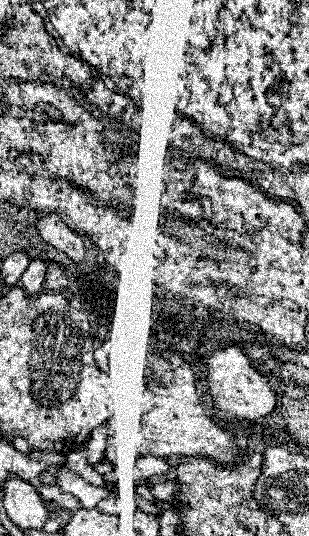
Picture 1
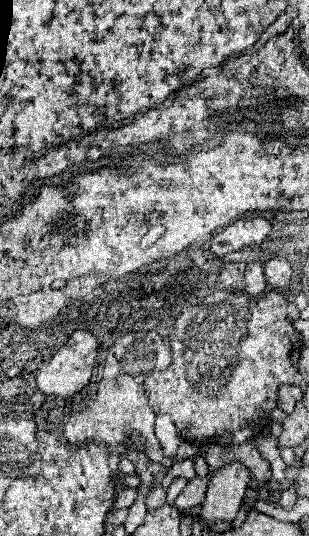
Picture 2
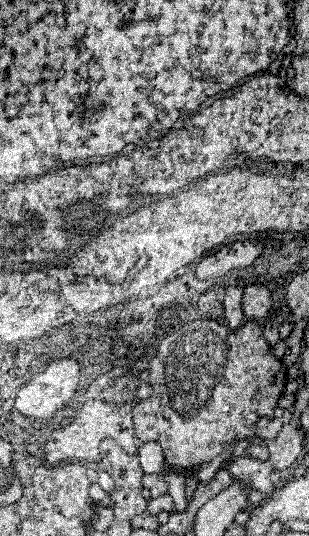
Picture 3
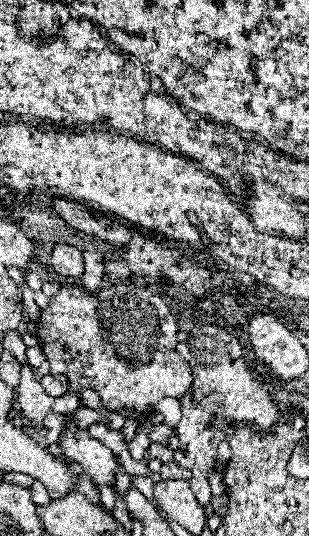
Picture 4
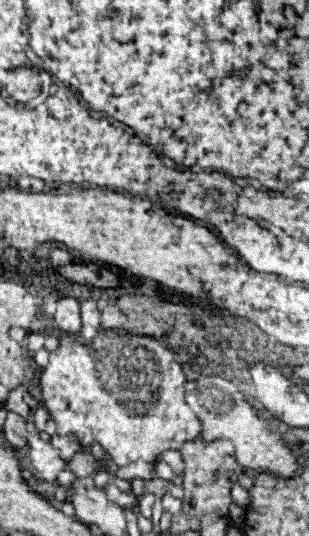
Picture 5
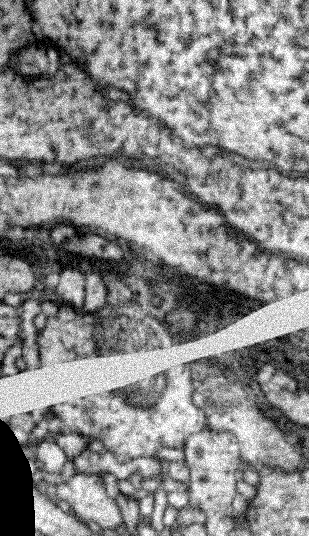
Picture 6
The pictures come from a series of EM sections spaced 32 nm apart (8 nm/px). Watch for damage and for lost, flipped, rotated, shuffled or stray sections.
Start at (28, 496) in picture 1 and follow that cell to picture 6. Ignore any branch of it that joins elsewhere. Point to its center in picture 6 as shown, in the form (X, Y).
(84, 491)

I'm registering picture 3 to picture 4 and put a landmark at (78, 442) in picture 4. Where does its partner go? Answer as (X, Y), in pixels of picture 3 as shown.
(239, 491)

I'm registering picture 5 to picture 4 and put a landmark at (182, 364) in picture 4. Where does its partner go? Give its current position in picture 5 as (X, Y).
(187, 414)

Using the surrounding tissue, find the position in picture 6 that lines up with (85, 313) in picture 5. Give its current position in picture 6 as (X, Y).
(89, 285)

